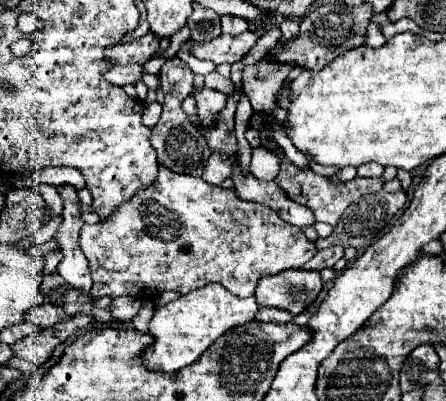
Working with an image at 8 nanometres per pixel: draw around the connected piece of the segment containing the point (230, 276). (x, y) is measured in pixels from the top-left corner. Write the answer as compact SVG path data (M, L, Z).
M159 165L157 181L147 189L139 189L131 201L117 207L99 225L83 225L79 237L81 251L85 253L93 277L91 295L95 299L109 295L121 297L131 295L141 299L153 289L153 295L163 291L189 293L207 283L221 283L225 289L245 299L255 293L255 285L261 277L277 275L291 267L303 267L311 255L311 241L301 229L287 225L273 209L253 201L239 201L235 189L223 189L205 183L201 177L173 173Z

